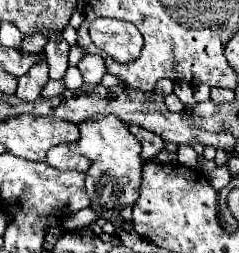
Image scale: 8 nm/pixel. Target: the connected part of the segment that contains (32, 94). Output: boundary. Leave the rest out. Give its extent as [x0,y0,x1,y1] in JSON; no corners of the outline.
[17,54,49,100]

